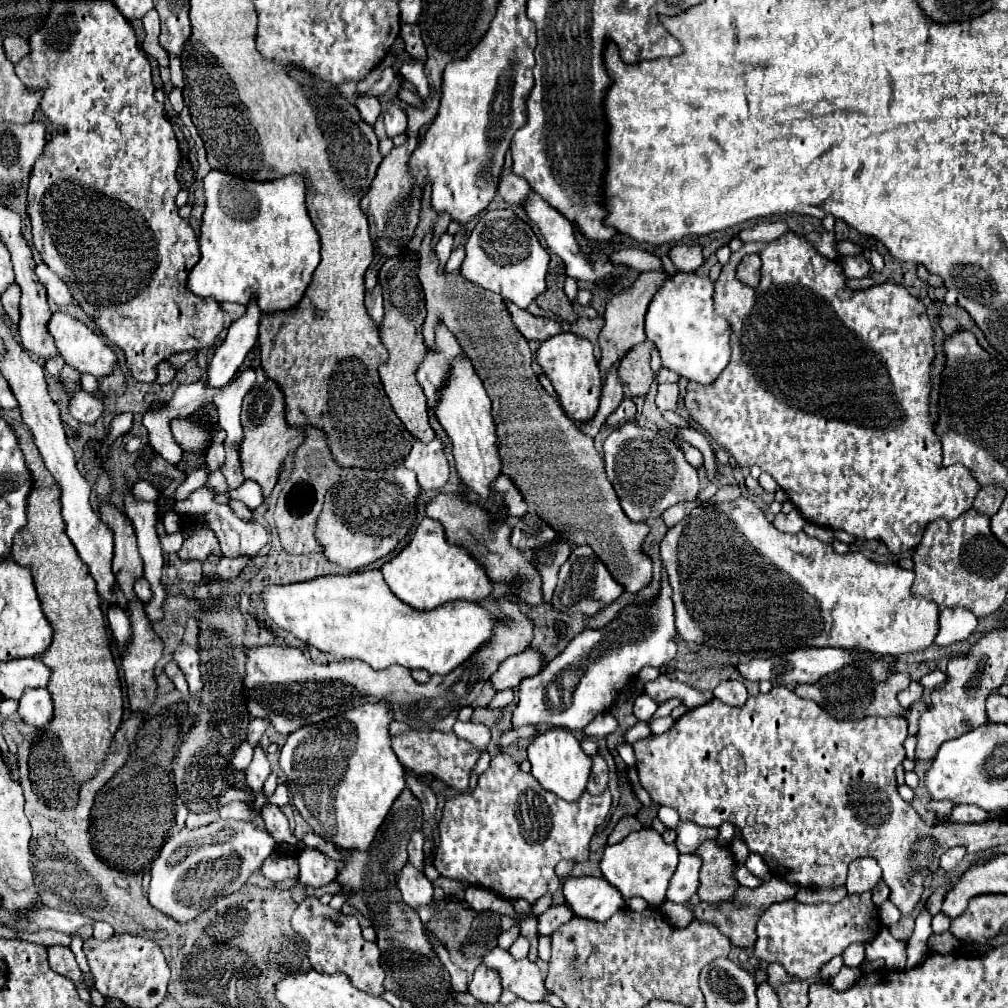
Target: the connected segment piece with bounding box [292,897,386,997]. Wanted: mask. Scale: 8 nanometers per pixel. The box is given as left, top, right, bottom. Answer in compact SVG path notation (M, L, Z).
M310 897L298 905L292 915L292 927L298 931L302 939L308 941L308 957L312 969L318 973L346 973L354 987L360 991L380 997L384 989L384 967L380 965L380 949L376 943L370 943L362 937L358 919L352 915L344 915L330 905L320 903L318 899Z

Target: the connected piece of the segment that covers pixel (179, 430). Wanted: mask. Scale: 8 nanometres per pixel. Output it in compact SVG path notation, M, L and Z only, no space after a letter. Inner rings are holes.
M180 417L180 419L172 419L170 427L172 427L172 435L174 435L176 443L184 451L194 451L194 453L208 451L208 447L210 447L210 439L208 437L210 435L200 425L194 425L186 417Z

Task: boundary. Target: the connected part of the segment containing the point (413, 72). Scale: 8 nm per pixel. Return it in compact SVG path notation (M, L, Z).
M418 59L404 61L400 67L400 75L402 75L402 79L410 81L418 89L420 97L428 97L428 79L424 75L424 63L422 61L418 61Z

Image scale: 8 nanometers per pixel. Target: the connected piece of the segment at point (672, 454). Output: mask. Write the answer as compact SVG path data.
M622 423L604 441L604 467L606 475L620 497L624 513L632 521L646 521L660 517L668 507L680 501L696 501L698 473L686 461L684 451L662 431L652 431L636 423Z

